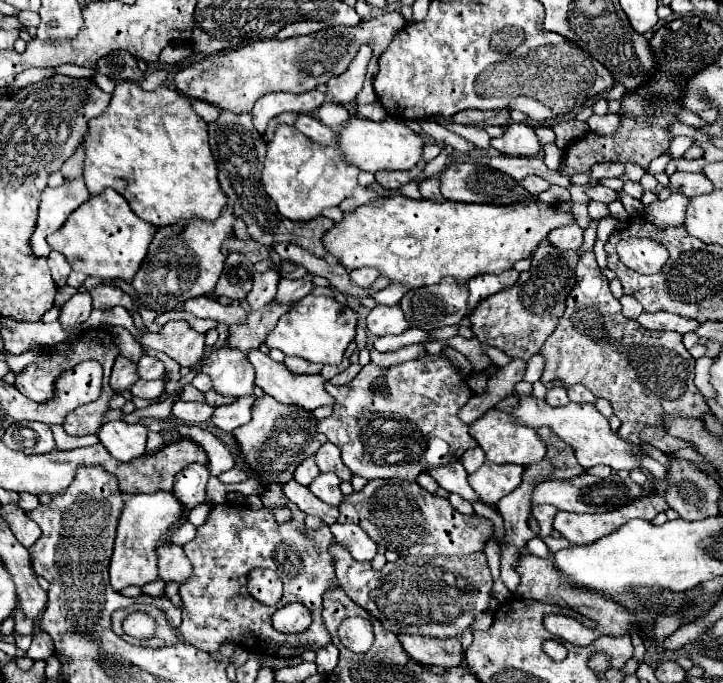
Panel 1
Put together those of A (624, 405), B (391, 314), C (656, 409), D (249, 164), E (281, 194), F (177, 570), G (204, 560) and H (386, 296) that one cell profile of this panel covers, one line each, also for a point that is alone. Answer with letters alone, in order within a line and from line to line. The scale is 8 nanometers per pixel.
A C
B
D
E
F
G
H

